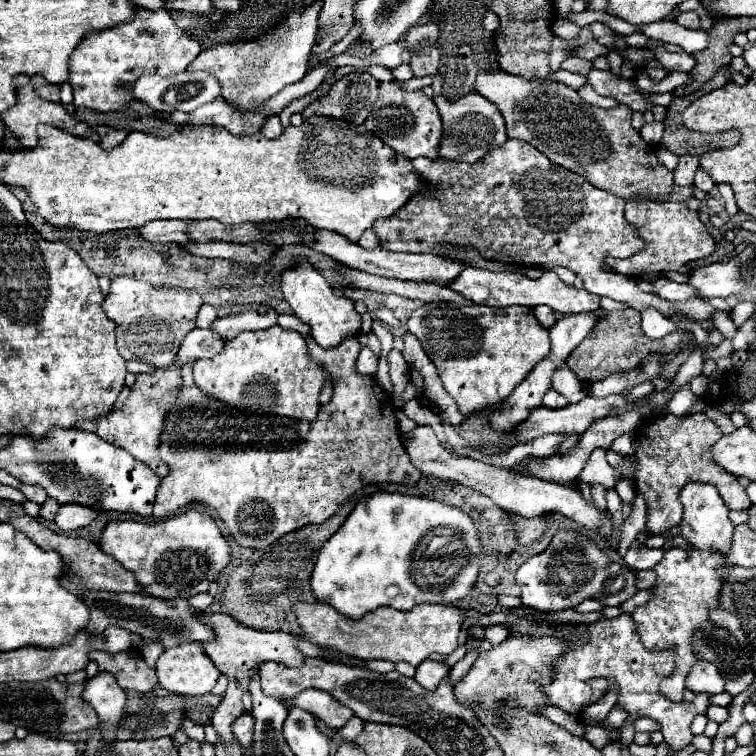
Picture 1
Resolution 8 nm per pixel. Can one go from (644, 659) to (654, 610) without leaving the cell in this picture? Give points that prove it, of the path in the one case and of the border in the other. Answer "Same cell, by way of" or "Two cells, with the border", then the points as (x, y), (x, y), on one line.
Two cells, with the border (632, 615), (634, 622), (637, 624), (637, 631), (639, 631), (640, 633), (640, 638), (649, 649), (667, 648), (667, 645), (674, 645), (675, 648)

